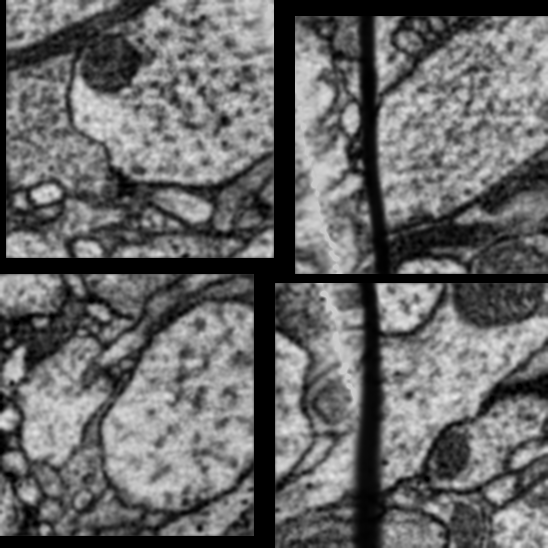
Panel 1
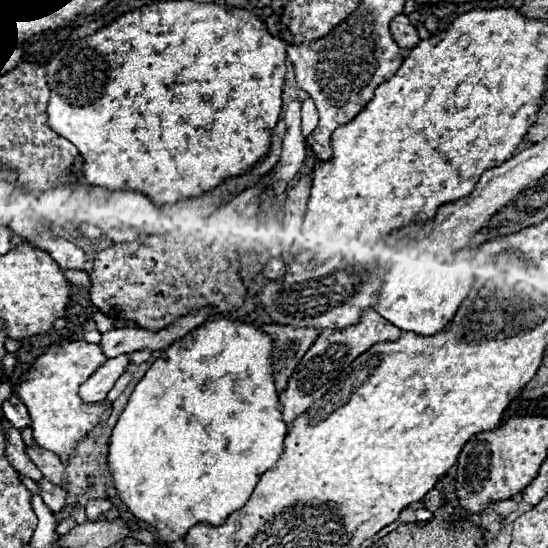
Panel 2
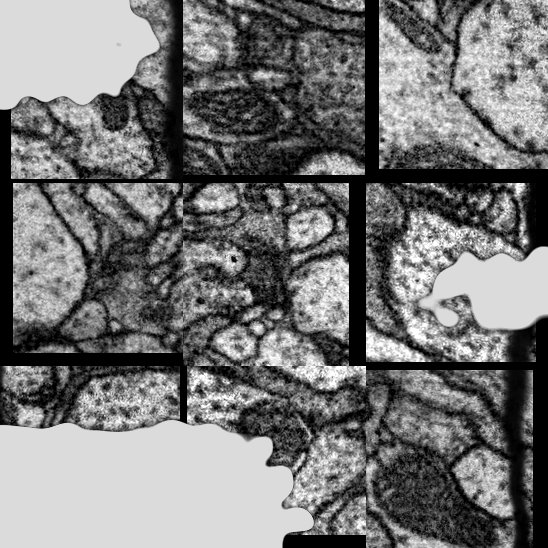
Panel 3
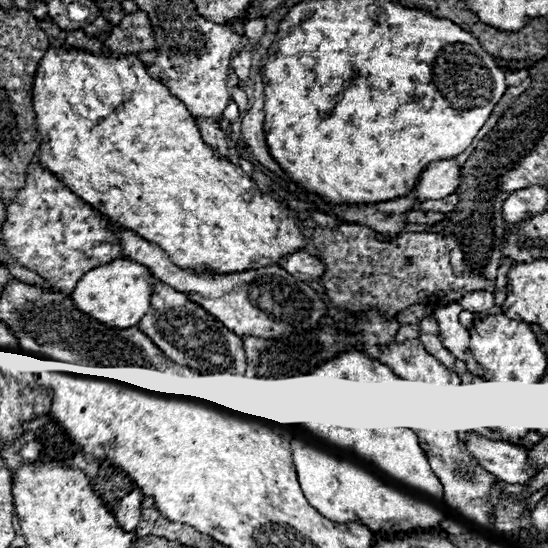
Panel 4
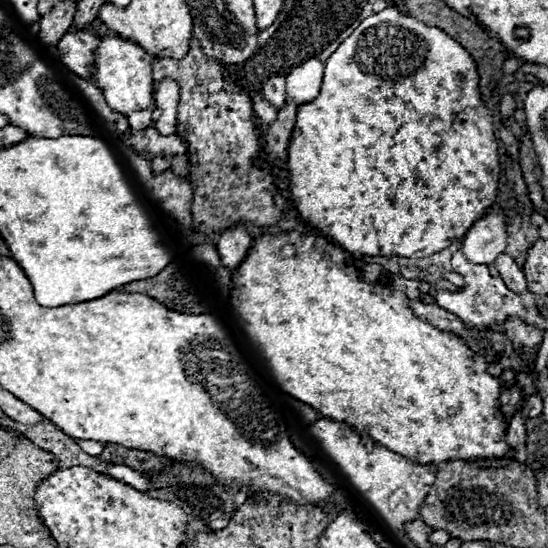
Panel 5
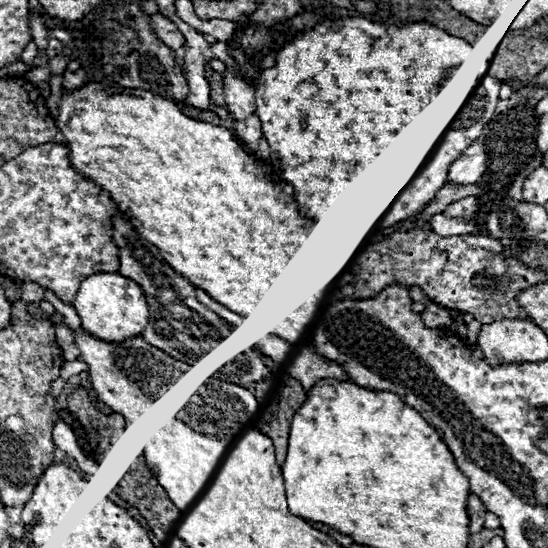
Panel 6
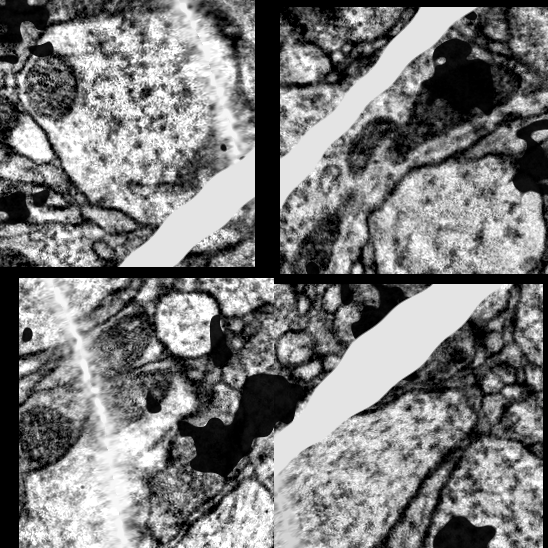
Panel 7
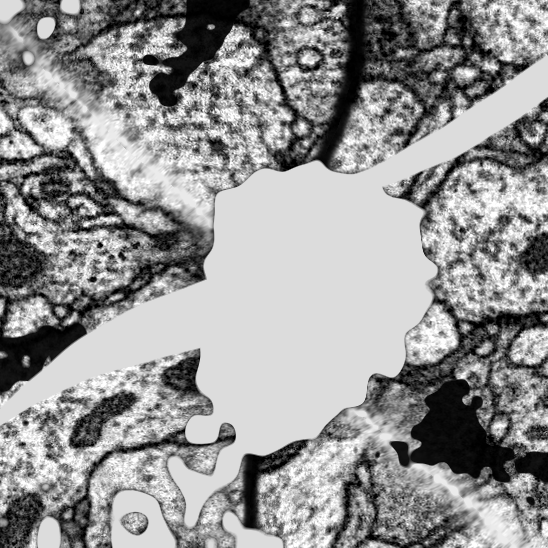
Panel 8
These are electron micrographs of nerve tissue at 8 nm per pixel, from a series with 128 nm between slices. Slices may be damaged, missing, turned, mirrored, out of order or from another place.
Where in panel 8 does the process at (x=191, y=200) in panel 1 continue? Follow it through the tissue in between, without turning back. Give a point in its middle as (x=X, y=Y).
(x=48, y=127)

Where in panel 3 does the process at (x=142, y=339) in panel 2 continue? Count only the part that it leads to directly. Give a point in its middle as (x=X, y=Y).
(x=233, y=342)

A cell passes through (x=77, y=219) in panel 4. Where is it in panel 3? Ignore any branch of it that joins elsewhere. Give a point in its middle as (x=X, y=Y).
(x=447, y=435)

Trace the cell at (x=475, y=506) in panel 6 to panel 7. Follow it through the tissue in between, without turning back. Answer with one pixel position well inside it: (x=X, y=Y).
(x=368, y=252)

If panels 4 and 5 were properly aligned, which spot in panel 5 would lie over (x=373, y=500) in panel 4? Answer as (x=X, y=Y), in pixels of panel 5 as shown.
(x=35, y=237)

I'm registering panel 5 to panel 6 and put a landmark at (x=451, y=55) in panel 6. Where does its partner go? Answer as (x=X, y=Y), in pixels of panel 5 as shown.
(x=434, y=51)

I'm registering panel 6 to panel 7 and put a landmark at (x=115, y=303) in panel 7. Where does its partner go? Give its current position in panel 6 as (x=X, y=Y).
(x=193, y=297)

